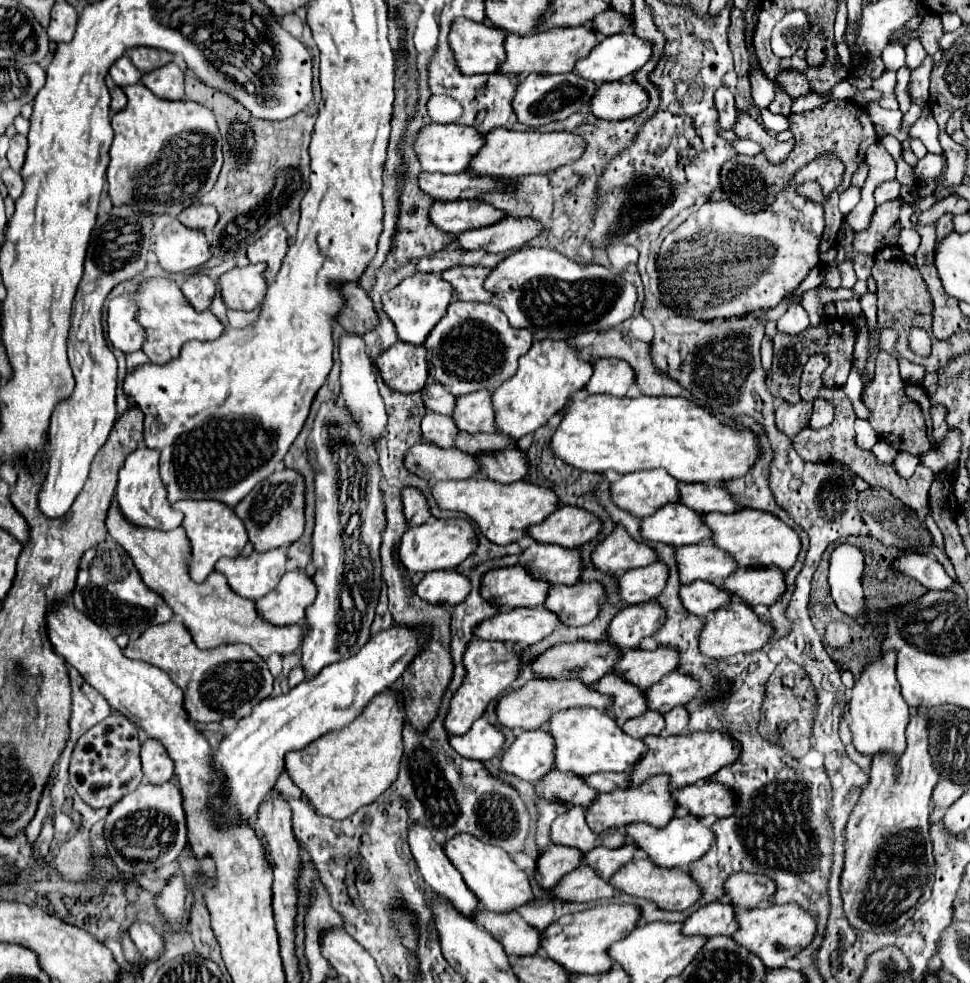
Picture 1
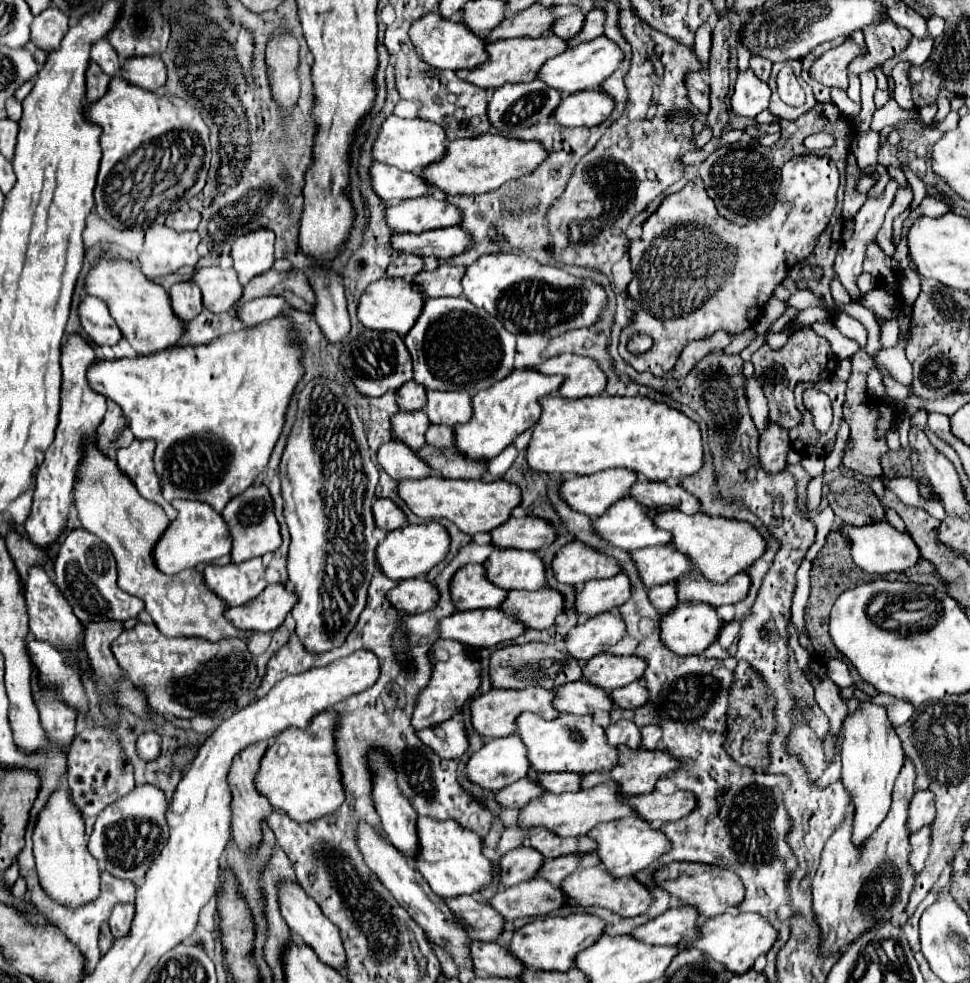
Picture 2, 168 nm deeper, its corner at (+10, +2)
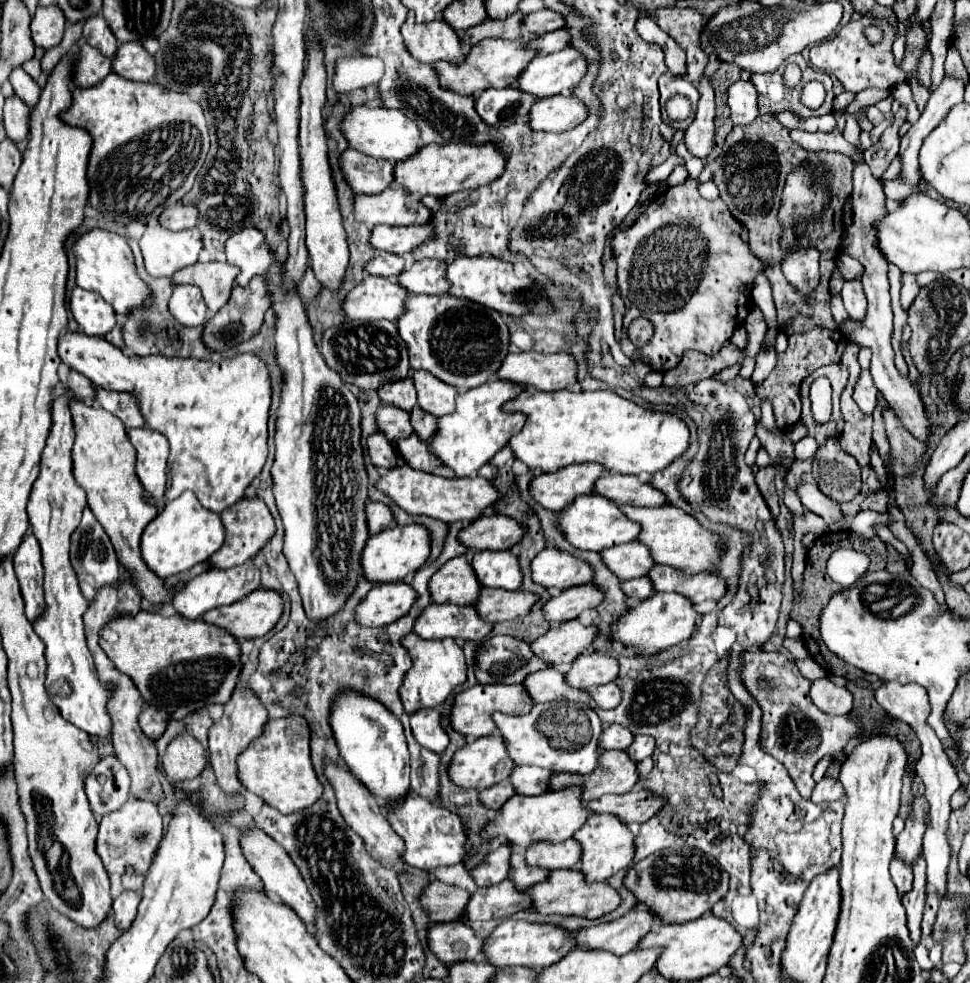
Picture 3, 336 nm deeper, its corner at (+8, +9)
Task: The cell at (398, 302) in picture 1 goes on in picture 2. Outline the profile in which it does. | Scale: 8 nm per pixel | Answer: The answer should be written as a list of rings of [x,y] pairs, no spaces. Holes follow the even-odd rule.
[[[379,278],[371,286],[367,286],[363,296],[359,298],[357,318],[365,328],[393,330],[393,332],[405,336],[407,330],[411,330],[411,326],[419,318],[419,314],[423,310],[423,302],[425,302],[423,294],[419,294],[419,288],[415,288],[415,284],[411,280],[405,280],[405,278]]]

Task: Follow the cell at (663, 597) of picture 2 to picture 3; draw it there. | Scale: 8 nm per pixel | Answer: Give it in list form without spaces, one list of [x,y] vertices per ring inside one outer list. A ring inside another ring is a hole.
[[[639,577],[639,579],[631,579],[631,581],[623,581],[621,587],[633,599],[633,603],[643,603],[645,599],[649,599],[649,595],[655,595],[653,587],[649,587],[649,577]]]

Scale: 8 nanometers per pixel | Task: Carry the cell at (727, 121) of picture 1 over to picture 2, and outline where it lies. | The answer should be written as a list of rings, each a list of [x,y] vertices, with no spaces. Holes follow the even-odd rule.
[[[689,72],[685,76],[685,88],[687,88],[687,100],[701,112],[709,112],[709,84],[705,82],[701,72]]]

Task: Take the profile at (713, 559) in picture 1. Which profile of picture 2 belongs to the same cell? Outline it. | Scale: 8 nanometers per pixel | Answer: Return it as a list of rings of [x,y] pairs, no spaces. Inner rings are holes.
[[[651,546],[633,550],[629,554],[645,588],[673,582],[677,574],[691,572],[687,558],[683,558],[683,554],[679,554],[677,550],[671,550],[671,546]]]

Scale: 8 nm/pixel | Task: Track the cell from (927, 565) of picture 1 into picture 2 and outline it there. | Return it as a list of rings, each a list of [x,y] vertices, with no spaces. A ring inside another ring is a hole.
[[[887,520],[873,522],[873,524],[865,524],[865,526],[843,524],[843,526],[839,526],[837,532],[841,532],[841,536],[849,540],[853,562],[861,570],[865,570],[869,574],[903,572],[903,570],[915,566],[915,562],[919,560],[919,548],[915,546],[915,542],[911,542],[911,536],[905,534],[905,532],[895,530]]]

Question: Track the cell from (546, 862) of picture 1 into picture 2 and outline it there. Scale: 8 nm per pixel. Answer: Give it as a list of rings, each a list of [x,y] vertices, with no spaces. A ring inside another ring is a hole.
[[[513,848],[499,860],[499,884],[515,886],[519,882],[535,878],[535,870],[539,870],[541,860],[543,858],[539,858],[539,854],[535,854],[535,850],[531,848]]]

